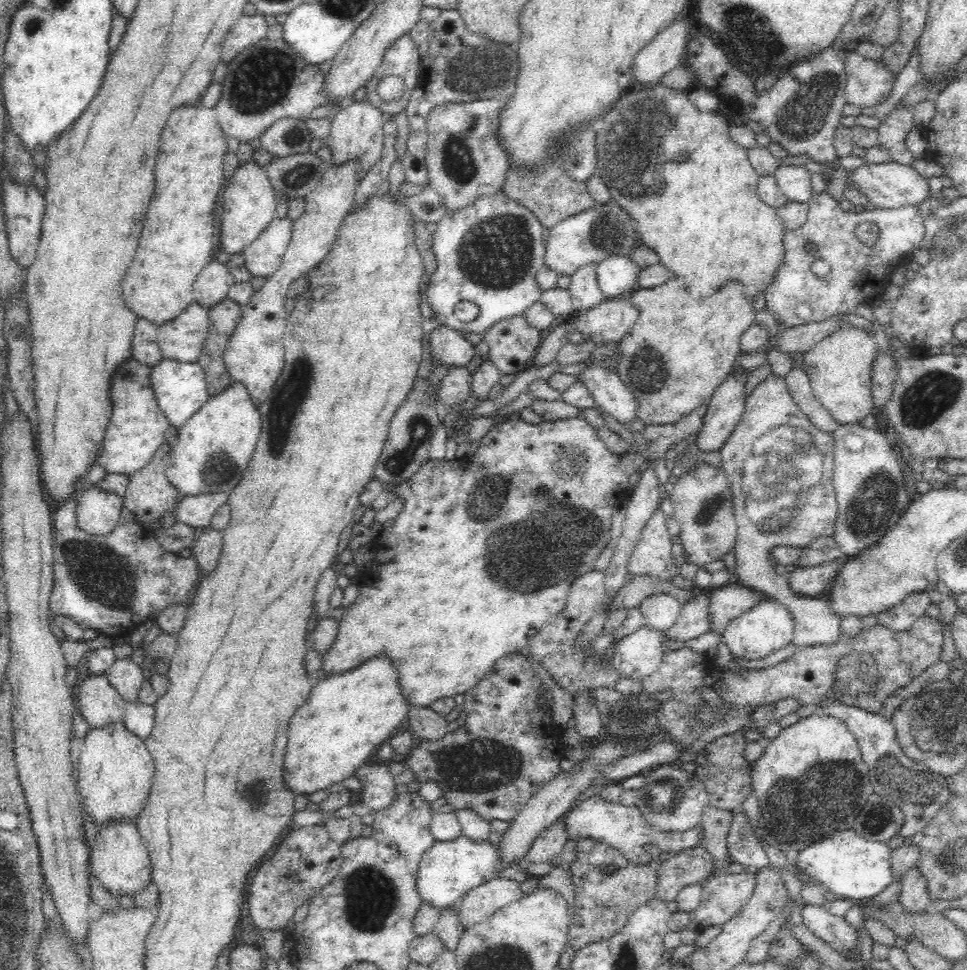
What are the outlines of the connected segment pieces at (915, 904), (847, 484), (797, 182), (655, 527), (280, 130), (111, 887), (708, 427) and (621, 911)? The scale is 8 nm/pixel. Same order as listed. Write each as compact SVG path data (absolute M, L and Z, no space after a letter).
M918 867L911 868L900 880L893 879L893 883L896 882L901 885L902 893L897 900L905 914L926 914L933 910L926 880Z
M851 423L838 424L833 434L836 440L833 484L838 505L833 537L839 550L843 553L843 557L849 559L875 545L887 530L900 520L906 506L912 501L905 488L907 473L903 459L896 448L889 444L882 432L876 429L862 428L857 423Z
M781 161L775 170L780 190L786 195L788 201L808 202L811 197L811 173L804 165L791 165Z
M660 508L648 518L642 529L640 542L634 548L627 572L634 576L648 575L656 579L672 580L680 573L672 554L672 536L667 529L667 515Z
M280 118L259 139L264 150L274 157L283 157L308 152L313 136L305 120Z
M114 821L102 825L92 844L89 869L95 880L117 900L121 895L134 898L140 894L152 880L149 852L143 845L138 827L130 821Z
M736 366L731 369L726 378L719 383L716 390L707 400L708 406L703 419L698 439L694 447L698 452L721 450L728 438L732 435L734 428L740 423L744 417L745 404L748 394L746 394L746 382L752 370Z
M579 838L577 857L569 869L570 878L576 892L574 915L570 912L570 926L567 943L574 950L586 947L593 941L600 941L617 934L640 906L656 897L656 887L660 865L658 856L661 850L646 844L644 850L650 855L646 864L634 864L622 856L622 853L591 838Z

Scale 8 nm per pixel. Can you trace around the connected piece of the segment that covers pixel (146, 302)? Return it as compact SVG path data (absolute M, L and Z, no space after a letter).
M178 106L170 118L168 118L168 124L166 120L166 126L164 126L164 132L162 132L162 140L158 144L158 160L160 160L160 166L156 168L156 192L154 192L154 198L148 206L148 216L146 216L146 222L144 222L144 230L142 230L142 236L140 236L140 246L136 250L136 256L132 260L132 266L128 268L128 274L122 279L122 290L124 290L124 302L126 306L134 312L136 316L141 316L150 320L155 325L164 324L173 318L176 318L188 304L194 301L193 286L196 282L196 278L202 269L212 260L212 248L214 248L214 208L216 208L216 200L218 200L218 194L222 190L222 184L225 184L226 178L224 177L224 158L228 151L228 143L226 143L225 132L218 126L216 122L216 116L212 114L212 110L204 110L200 106Z

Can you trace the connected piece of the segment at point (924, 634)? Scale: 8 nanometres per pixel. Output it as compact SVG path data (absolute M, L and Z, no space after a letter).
M922 614L906 630L892 630L879 621L871 628L862 628L856 636L840 630L836 642L796 647L791 657L774 666L740 672L722 671L718 680L719 692L716 693L726 707L709 706L708 702L703 702L696 716L688 722L688 729L693 731L702 727L705 732L714 723L723 723L727 717L740 715L740 710L745 707L754 710L788 698L794 698L801 706L814 707L834 698L847 706L878 713L896 689L906 686L923 670L940 661L942 646L942 625L938 618L929 614Z

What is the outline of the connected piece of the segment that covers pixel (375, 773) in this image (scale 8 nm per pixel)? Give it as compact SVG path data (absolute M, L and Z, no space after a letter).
M371 759L364 763L355 775L364 780L364 786L359 792L362 795L362 802L374 812L394 802L397 795L394 789L397 785L395 783L392 773L388 771L386 762L377 762Z

